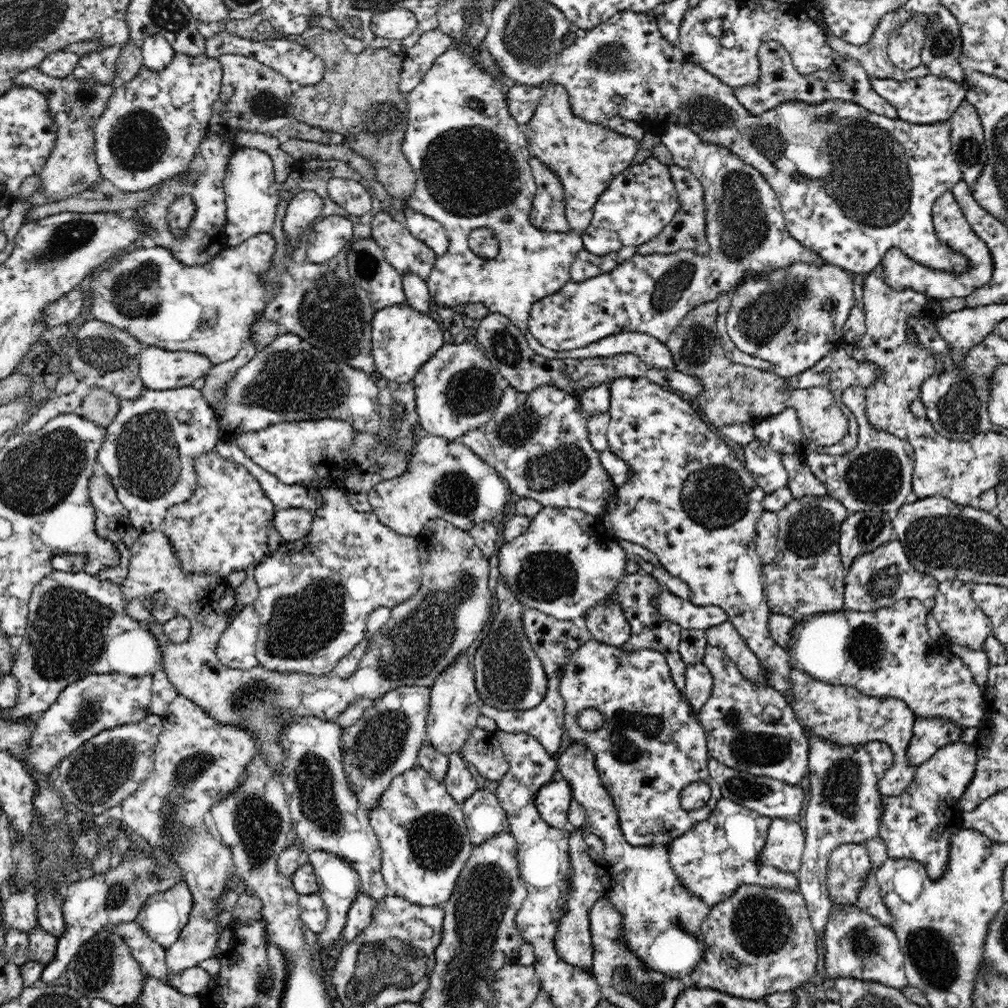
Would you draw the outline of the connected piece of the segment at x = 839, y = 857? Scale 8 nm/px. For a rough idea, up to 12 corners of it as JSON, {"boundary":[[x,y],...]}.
{"boundary":[[842,844],[826,870],[837,906],[857,905],[872,873],[864,844]]}

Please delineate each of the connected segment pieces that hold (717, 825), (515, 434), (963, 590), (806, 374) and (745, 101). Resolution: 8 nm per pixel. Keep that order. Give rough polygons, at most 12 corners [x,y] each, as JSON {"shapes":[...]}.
{"shapes":[[[722,797],[667,848],[709,908],[740,884],[796,891],[759,861],[771,819]],[[504,388],[482,427],[511,494],[602,518],[618,486],[579,399]],[[939,583],[933,615],[952,643],[982,651],[992,623],[970,585]],[[841,346],[786,379],[790,389],[826,387],[838,408],[849,386],[868,387],[878,367]],[[774,40],[757,55],[758,84],[733,88],[754,116],[788,101],[852,101],[891,119],[866,70],[838,55],[802,75]]]}

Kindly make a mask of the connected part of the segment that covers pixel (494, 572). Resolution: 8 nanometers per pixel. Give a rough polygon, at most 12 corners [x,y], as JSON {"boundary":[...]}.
{"boundary":[[482,522],[469,533],[490,562],[488,582],[494,590],[499,579],[498,532]]}

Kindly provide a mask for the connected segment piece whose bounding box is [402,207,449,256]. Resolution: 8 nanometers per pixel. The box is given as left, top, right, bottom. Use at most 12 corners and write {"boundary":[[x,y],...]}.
{"boundary":[[405,208],[402,220],[412,236],[437,256],[449,238],[437,220]]}

